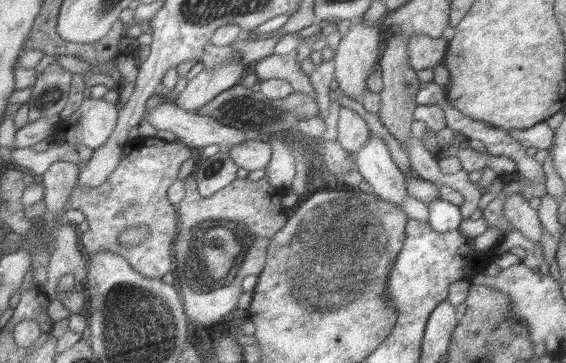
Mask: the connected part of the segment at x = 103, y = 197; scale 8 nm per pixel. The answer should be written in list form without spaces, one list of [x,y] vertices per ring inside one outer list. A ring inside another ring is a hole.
[[[134,138],[122,146],[118,168],[100,184],[76,184],[70,194],[70,208],[86,216],[88,232],[82,234],[82,250],[96,254],[110,250],[122,256],[132,270],[148,280],[160,280],[164,274],[174,272],[174,242],[178,234],[178,208],[168,202],[166,190],[176,180],[180,164],[192,156],[192,148],[180,142],[164,142],[158,138]],[[130,228],[144,228],[148,234],[136,246],[122,246],[120,236]]]

